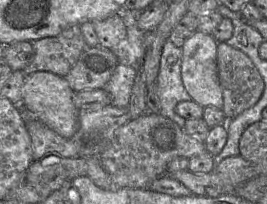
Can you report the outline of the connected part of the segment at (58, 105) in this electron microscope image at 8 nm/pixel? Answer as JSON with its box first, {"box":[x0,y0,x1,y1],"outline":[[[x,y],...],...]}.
{"box":[22,72,80,138],"outline":[[[35,72],[25,77],[22,86],[22,103],[31,116],[64,138],[72,137],[79,127],[80,110],[75,106],[75,91],[64,77],[50,72]]]}

